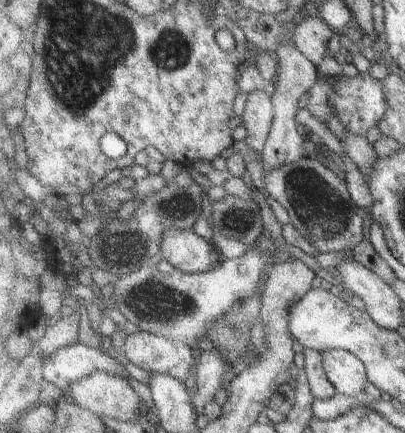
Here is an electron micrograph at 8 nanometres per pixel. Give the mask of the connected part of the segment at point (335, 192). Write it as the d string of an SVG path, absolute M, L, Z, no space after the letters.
M312 156L302 157L272 171L264 168L263 176L265 195L280 202L289 211L292 224L324 254L344 249L353 251L362 243L364 227L369 224L364 217L358 216L358 205L350 195L348 181L328 169L322 161Z

